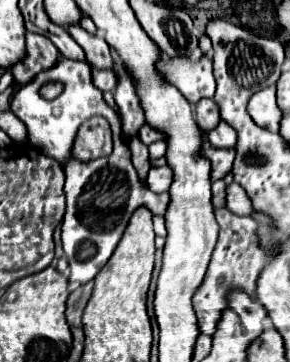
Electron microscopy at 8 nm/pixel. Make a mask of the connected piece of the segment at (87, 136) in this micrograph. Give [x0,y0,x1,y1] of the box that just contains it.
[72,117,112,161]

